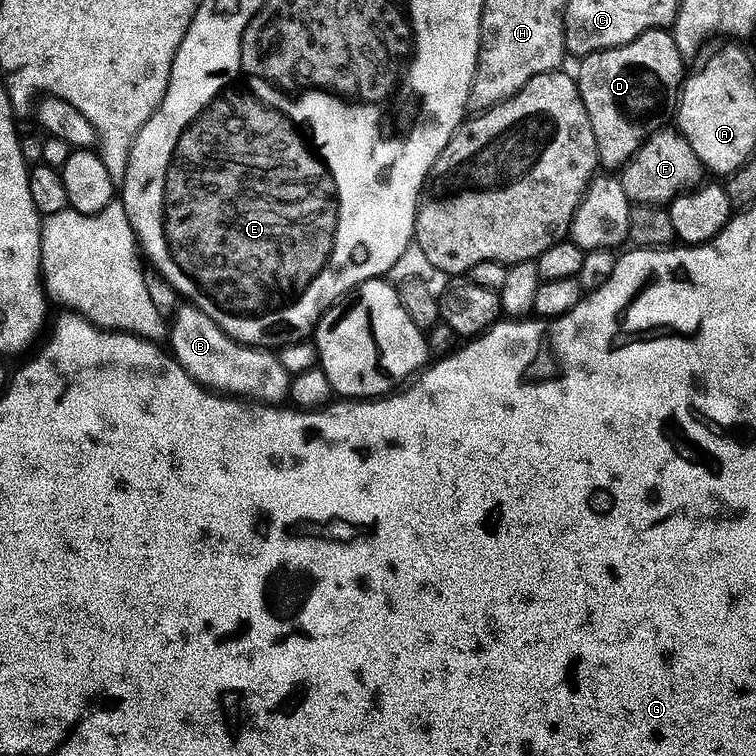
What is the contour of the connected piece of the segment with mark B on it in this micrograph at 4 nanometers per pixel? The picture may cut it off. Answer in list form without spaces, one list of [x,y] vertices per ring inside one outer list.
[[[184,302],[179,305],[176,316],[170,321],[171,342],[171,355],[176,357],[182,370],[209,392],[273,406],[283,405],[289,399],[293,377],[286,366],[282,366],[275,351],[240,344],[222,331],[214,318],[206,318],[206,314],[193,304]]]

